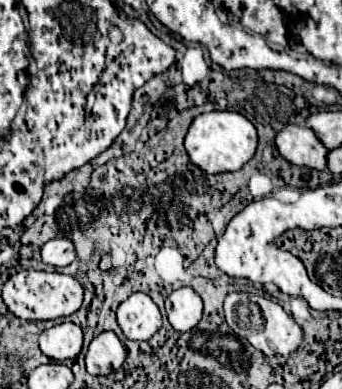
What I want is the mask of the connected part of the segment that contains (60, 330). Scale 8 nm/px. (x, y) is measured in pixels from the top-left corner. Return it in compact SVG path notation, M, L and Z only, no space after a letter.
M71 321L53 325L39 335L39 347L43 355L55 361L77 357L83 347L83 331L79 325Z

